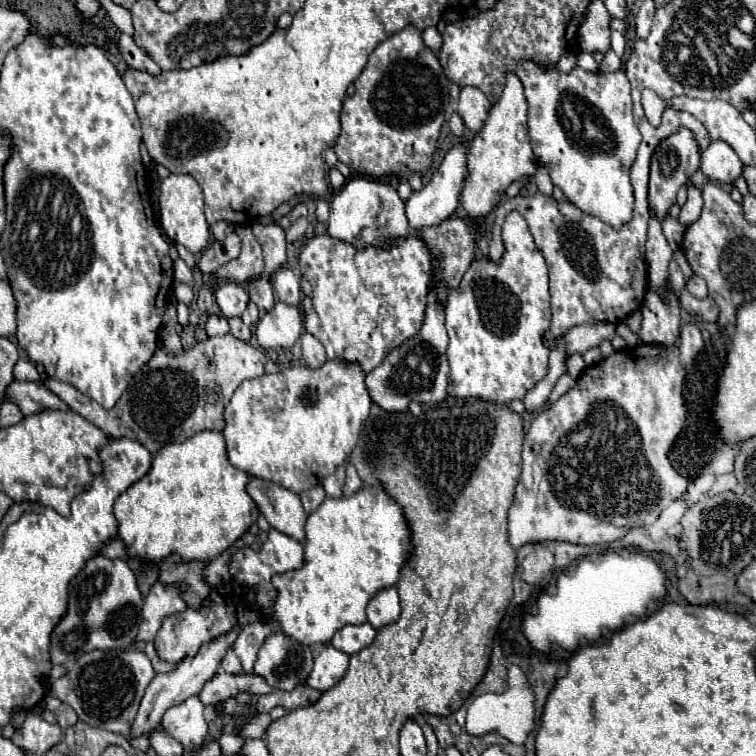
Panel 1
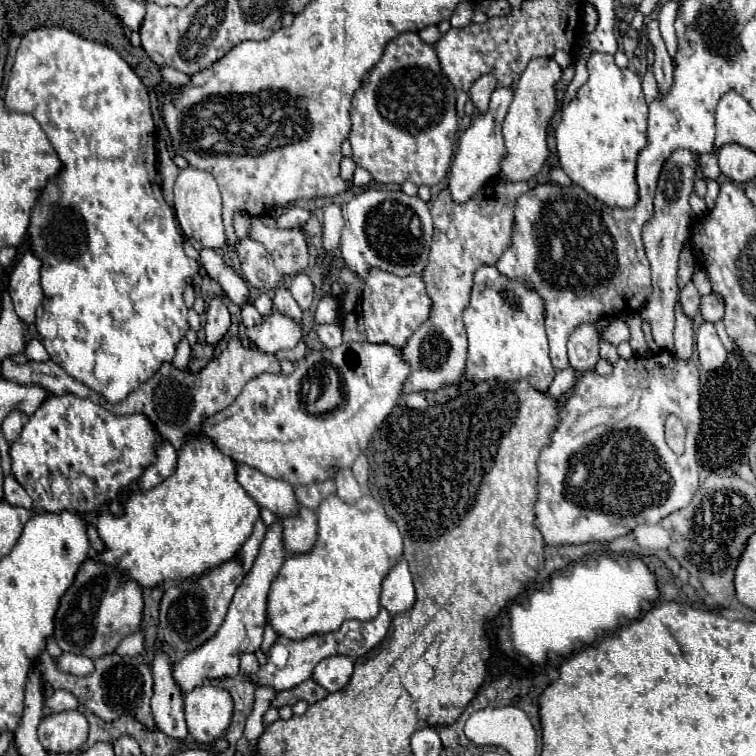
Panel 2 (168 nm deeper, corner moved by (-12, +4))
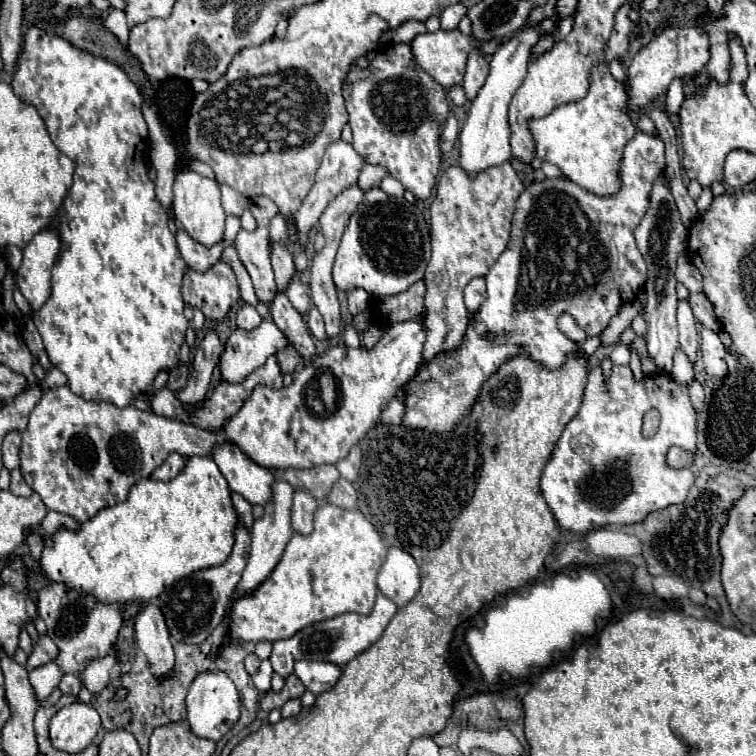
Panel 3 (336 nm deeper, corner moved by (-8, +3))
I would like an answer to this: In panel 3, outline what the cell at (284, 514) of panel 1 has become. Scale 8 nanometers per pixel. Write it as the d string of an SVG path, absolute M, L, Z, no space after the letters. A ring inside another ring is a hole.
M216 444L212 460L224 474L230 490L244 496L246 502L264 506L272 498L274 474L250 460L236 444Z

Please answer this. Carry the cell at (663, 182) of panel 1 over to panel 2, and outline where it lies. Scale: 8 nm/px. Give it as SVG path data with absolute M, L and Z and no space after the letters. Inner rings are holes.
M676 149L664 163L660 179L658 179L658 189L656 189L656 199L654 199L654 217L648 225L644 225L644 247L646 255L652 267L652 285L654 293L650 295L648 303L642 307L640 317L648 319L652 325L652 335L654 343L660 349L672 351L674 339L674 305L678 301L678 285L676 285L676 271L678 271L678 255L682 251L684 241L692 233L692 209L690 209L690 195L692 195L692 185L694 185L694 173L698 169L696 157L690 149Z

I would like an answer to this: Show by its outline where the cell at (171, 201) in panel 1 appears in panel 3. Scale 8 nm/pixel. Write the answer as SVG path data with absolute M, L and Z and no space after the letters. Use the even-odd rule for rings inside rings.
M184 170L178 172L173 185L174 199L172 202L172 210L176 221L182 224L182 228L200 244L204 246L214 246L216 242L220 242L222 234L224 234L224 210L220 204L220 188L218 182L192 172L192 170Z

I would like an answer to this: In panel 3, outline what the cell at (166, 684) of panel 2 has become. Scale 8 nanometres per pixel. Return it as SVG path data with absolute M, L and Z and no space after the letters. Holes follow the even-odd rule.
M148 604L138 612L134 632L140 650L148 656L152 674L170 674L174 668L174 652L164 614L156 604Z

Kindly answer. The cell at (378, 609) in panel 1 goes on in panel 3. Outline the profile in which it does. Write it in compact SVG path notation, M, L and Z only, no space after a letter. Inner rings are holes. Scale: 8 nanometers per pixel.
M390 548L386 562L378 572L378 588L398 606L406 606L420 588L420 572L416 560L402 548Z

